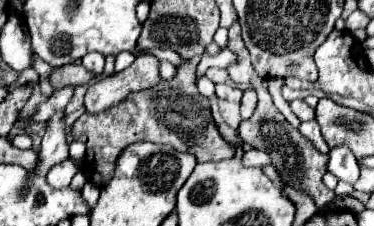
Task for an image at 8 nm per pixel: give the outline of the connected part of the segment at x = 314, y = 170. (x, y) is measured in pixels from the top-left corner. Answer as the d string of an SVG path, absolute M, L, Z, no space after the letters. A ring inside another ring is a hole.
M235 20L235 22L231 24L231 28L229 28L229 48L233 48L233 52L239 56L239 62L227 69L230 78L238 84L253 84L253 88L255 88L255 92L257 92L257 98L259 98L253 116L251 116L249 120L243 120L243 122L239 124L239 136L241 136L241 140L243 140L245 144L251 144L251 146L257 148L257 150L269 152L269 156L271 156L271 160L273 160L273 166L277 168L277 172L279 172L279 176L281 176L281 182L283 182L285 186L295 188L295 190L307 192L307 194L315 200L315 206L317 206L319 210L325 208L325 204L329 204L329 202L335 198L335 192L329 190L329 188L325 188L325 184L321 182L323 174L327 172L327 170L325 170L325 164L327 164L329 160L327 160L327 156L321 154L307 138L303 138L301 132L299 132L297 128L293 128L293 126L285 120L285 116L275 108L273 98L271 98L271 94L269 94L269 90L267 90L267 82L259 78L251 64L250 54L247 52L247 48L245 48L243 40L241 40L241 26L239 26L237 20Z

